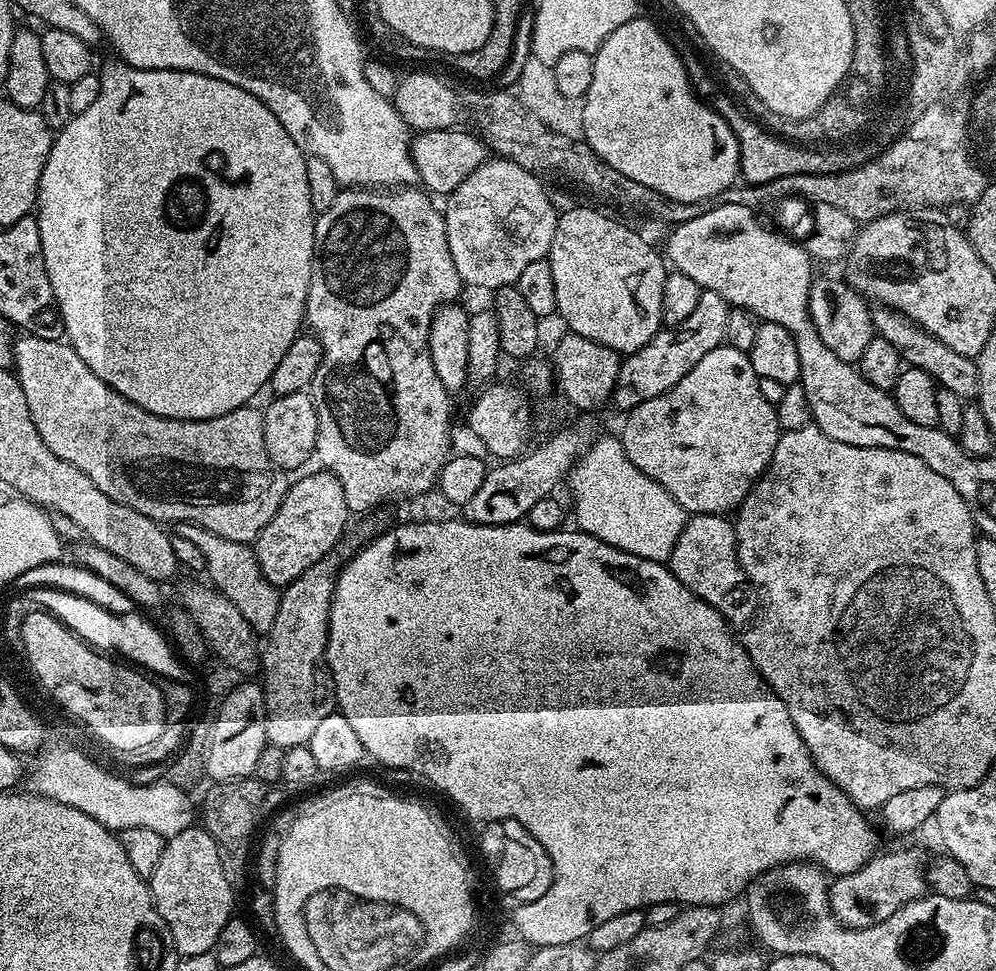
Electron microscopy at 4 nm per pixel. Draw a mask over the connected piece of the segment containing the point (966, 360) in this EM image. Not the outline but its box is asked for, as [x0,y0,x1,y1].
[872,307,978,402]

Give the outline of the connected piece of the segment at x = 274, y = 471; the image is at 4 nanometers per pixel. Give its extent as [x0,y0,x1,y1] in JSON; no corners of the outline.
[12,334,290,544]

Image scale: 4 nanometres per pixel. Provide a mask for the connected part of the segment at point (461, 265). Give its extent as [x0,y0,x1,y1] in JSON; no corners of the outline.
[443,158,558,290]

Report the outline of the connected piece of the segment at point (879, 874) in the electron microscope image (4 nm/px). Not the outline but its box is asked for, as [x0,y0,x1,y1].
[826,848,926,928]

